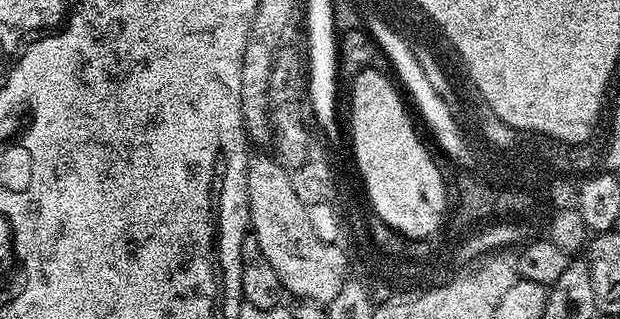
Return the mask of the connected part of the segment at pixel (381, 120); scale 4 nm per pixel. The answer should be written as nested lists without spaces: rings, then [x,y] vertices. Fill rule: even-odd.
[[[364,71],[351,80],[352,83],[352,146],[351,154],[359,153],[362,177],[368,179],[370,202],[376,203],[378,217],[383,217],[386,225],[400,227],[407,235],[428,235],[432,227],[440,224],[440,212],[448,212],[448,191],[444,188],[444,175],[438,164],[432,160],[430,152],[424,148],[422,140],[416,136],[416,127],[404,108],[401,92],[397,84],[383,71]]]

